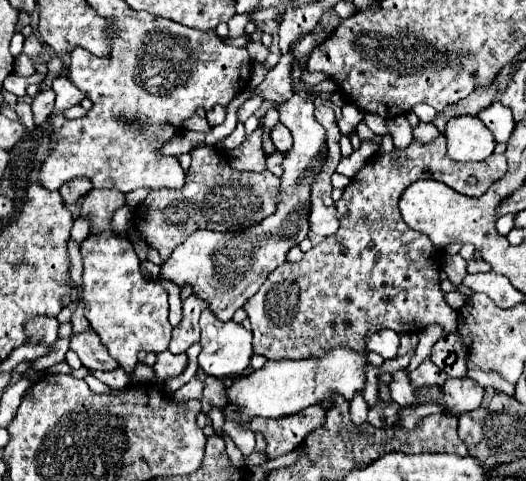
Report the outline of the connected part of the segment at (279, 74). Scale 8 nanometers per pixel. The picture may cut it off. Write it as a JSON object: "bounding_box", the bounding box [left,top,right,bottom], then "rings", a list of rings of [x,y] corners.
{"bounding_box":[250,39,298,105],"rings":[[[294,39],[294,41],[290,43],[288,53],[282,53],[282,55],[280,55],[278,65],[266,75],[266,79],[262,81],[262,85],[256,87],[256,89],[250,89],[250,95],[262,95],[264,99],[274,101],[276,105],[282,105],[282,103],[286,103],[286,99],[290,99],[290,95],[292,95],[290,63],[294,63],[292,45],[294,45],[296,41],[298,41],[298,39]]]}

